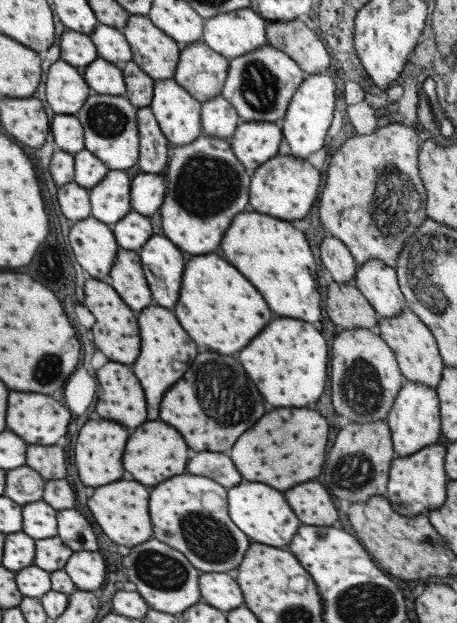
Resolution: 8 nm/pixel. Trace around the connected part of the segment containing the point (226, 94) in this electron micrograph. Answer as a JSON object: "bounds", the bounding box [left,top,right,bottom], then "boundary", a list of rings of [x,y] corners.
{"bounds":[221,44,305,122],"boundary":[[[269,44],[228,61],[221,96],[237,112],[240,122],[271,122],[283,118],[287,104],[305,74],[283,52]]]}

